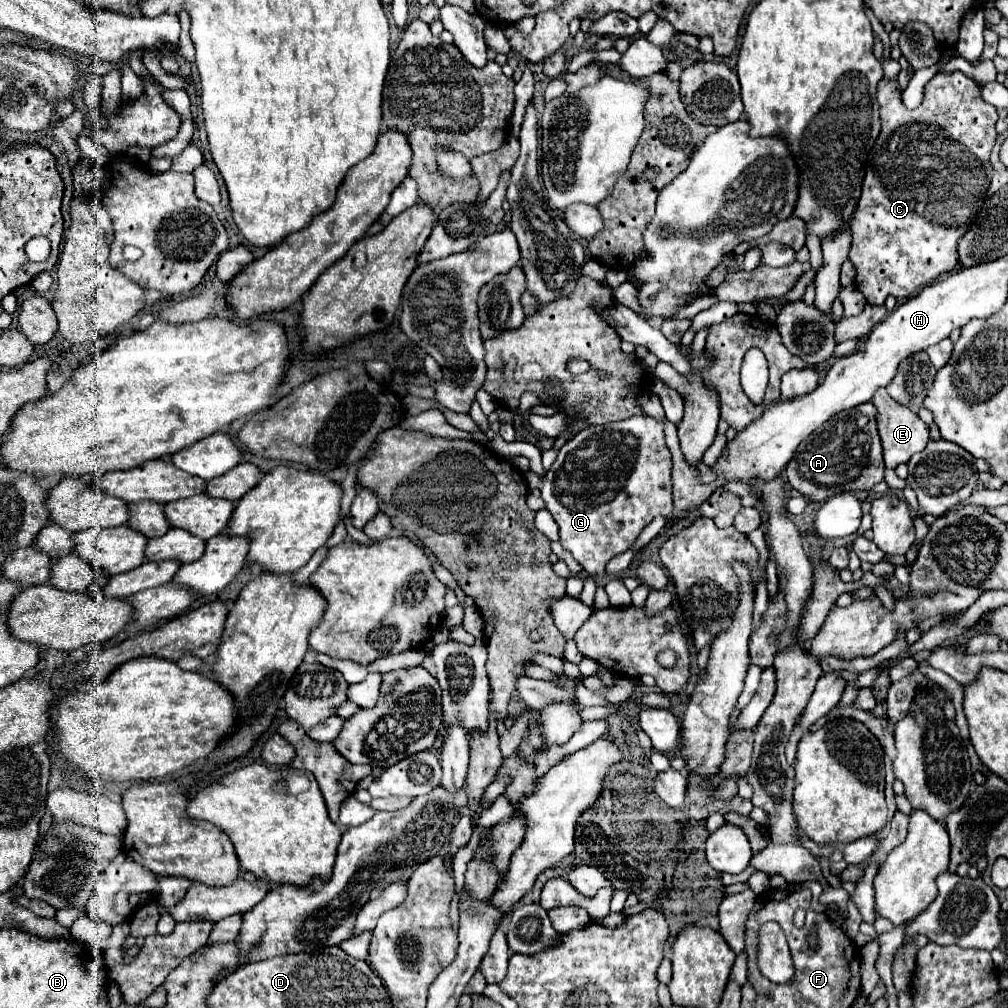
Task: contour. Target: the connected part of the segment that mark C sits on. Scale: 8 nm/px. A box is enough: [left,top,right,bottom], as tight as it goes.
[850,71,998,305]

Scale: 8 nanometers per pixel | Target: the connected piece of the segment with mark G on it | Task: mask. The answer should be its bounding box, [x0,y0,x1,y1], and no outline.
[542,415,672,573]

